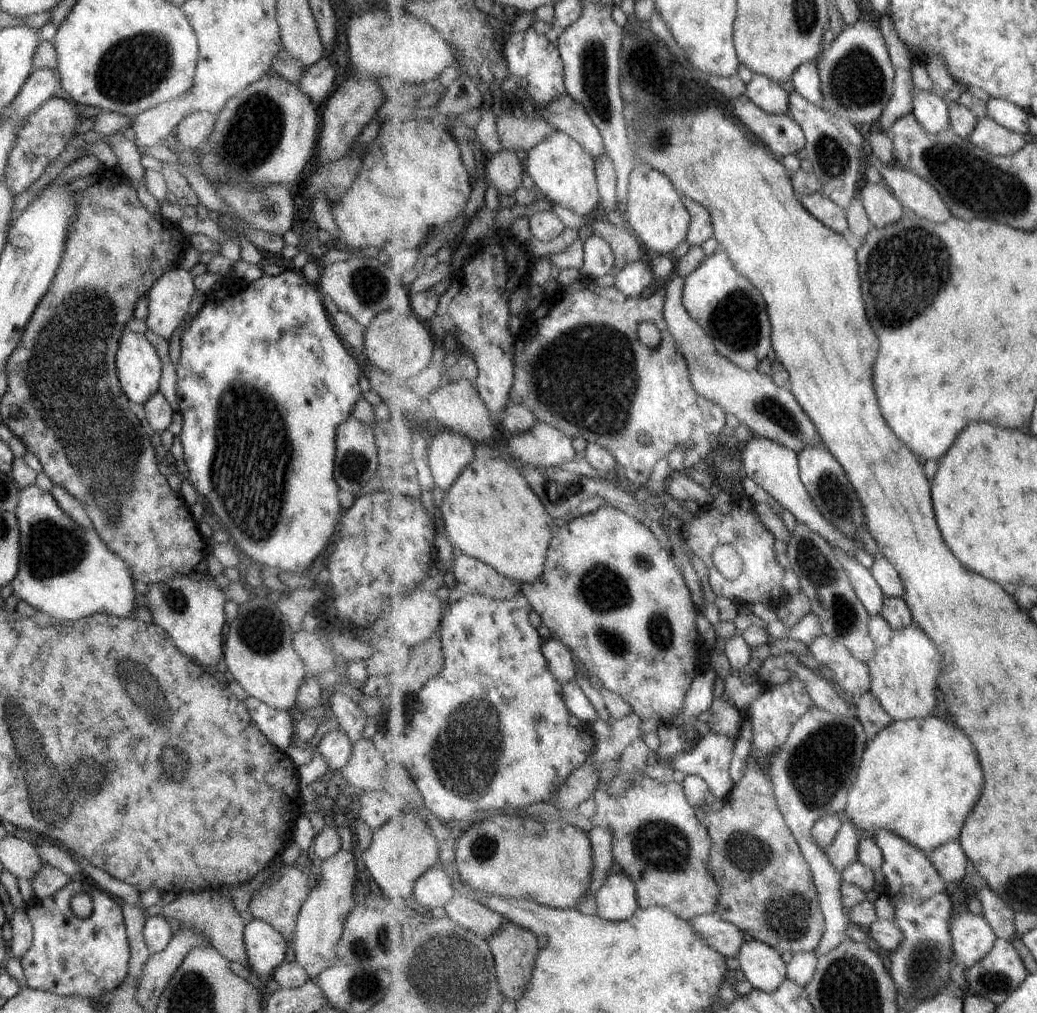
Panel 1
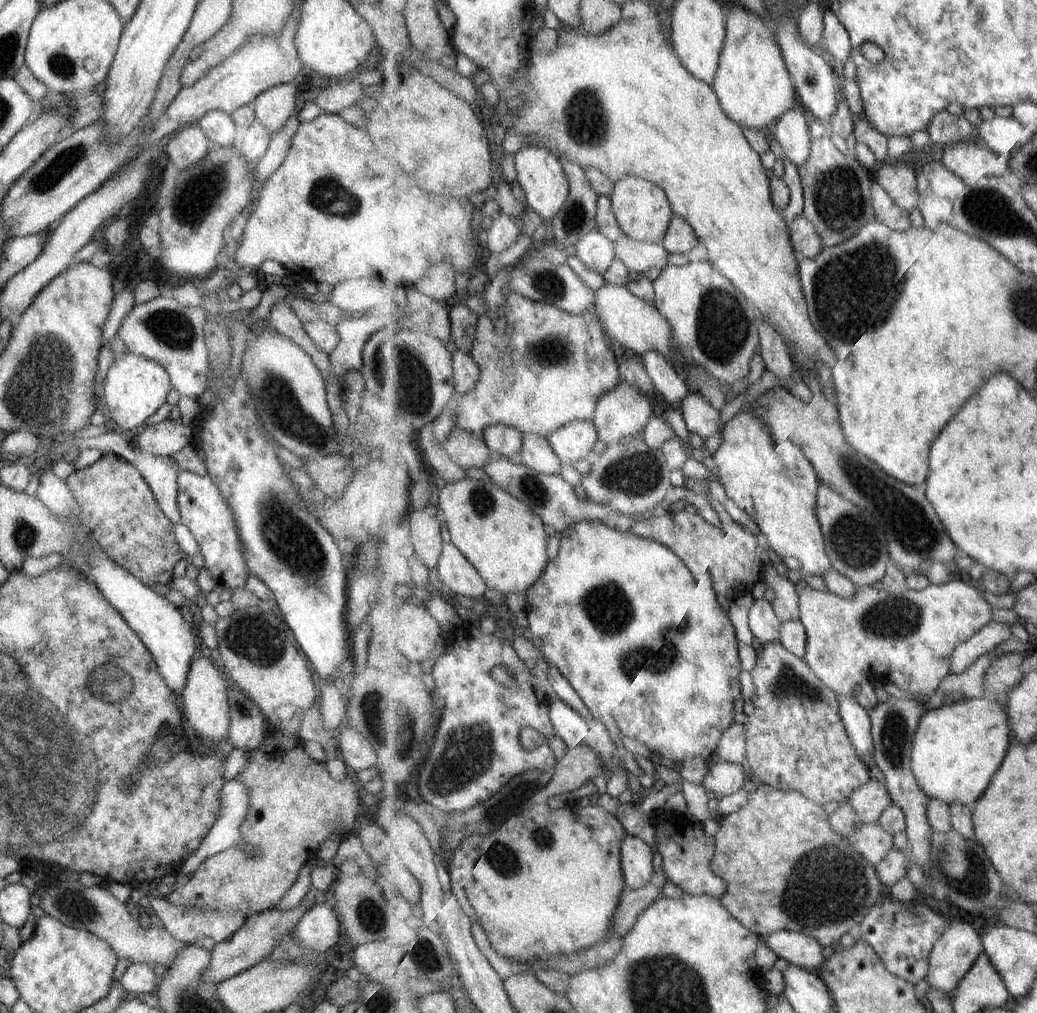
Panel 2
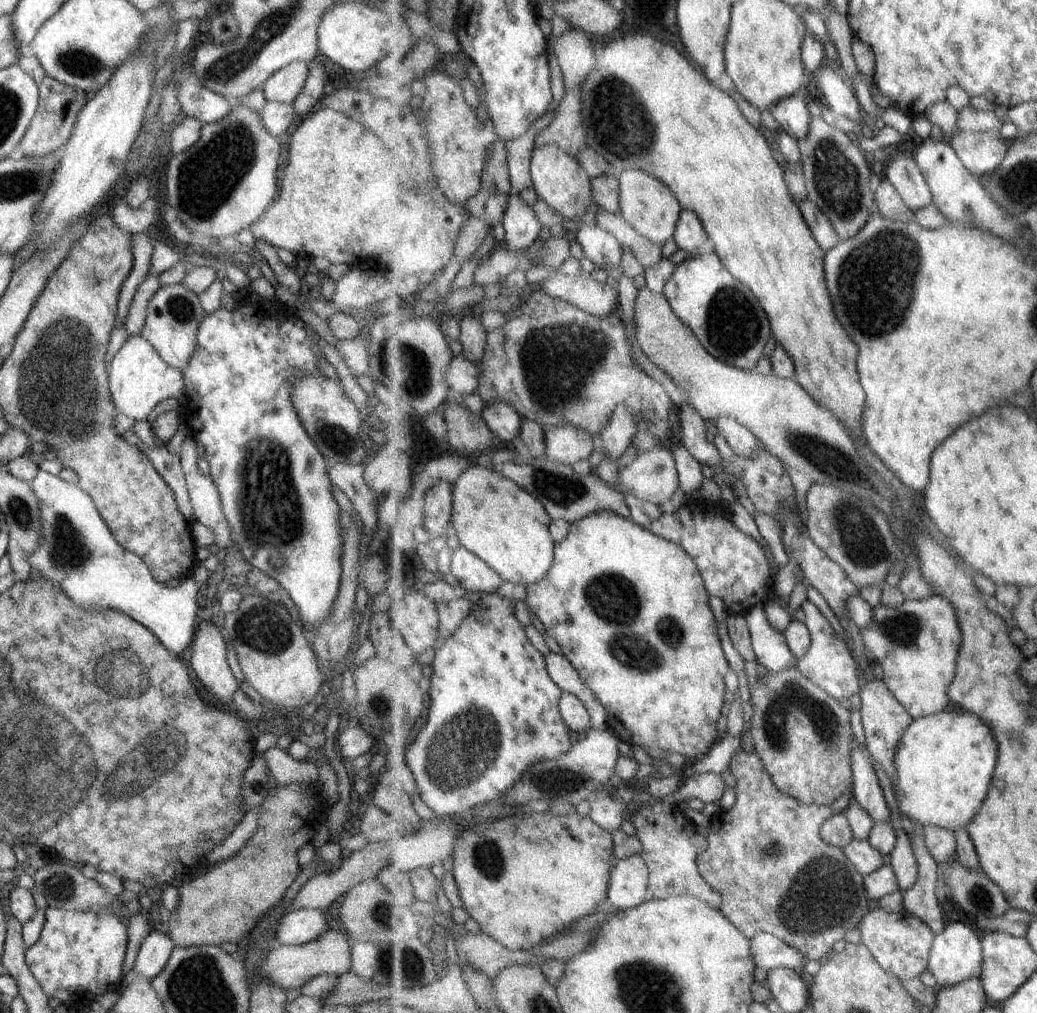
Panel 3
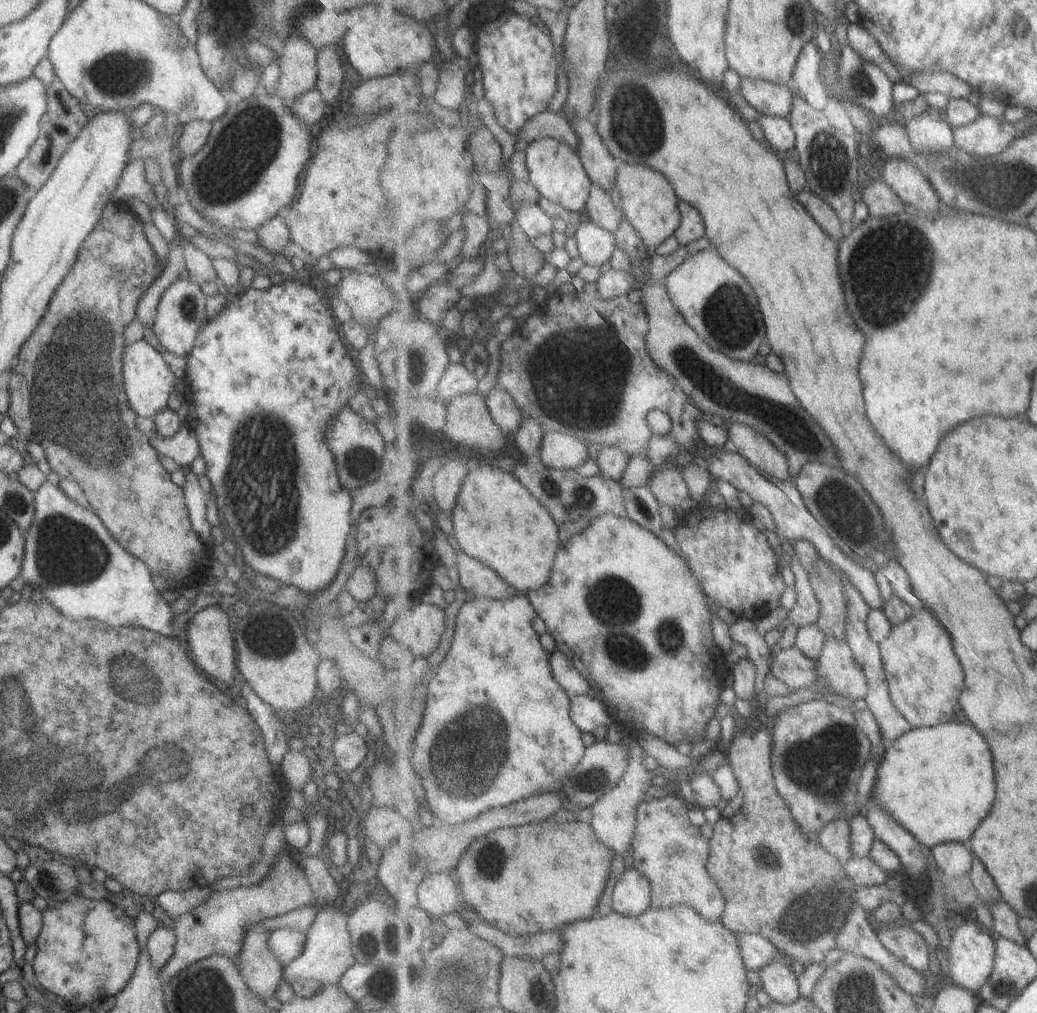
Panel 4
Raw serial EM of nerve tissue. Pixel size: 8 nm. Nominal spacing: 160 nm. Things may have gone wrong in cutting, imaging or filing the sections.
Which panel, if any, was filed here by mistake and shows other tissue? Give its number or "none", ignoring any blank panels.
none

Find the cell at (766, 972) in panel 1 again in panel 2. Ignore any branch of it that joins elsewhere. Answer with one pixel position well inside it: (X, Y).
(805, 989)

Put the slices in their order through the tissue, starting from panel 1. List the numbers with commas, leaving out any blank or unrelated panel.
1, 4, 3, 2

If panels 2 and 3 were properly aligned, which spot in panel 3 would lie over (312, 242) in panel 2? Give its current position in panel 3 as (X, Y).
(317, 235)

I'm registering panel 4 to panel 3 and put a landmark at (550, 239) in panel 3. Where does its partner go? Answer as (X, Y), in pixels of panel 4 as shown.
(544, 233)

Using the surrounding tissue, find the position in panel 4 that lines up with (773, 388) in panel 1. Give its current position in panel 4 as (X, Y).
(767, 382)

